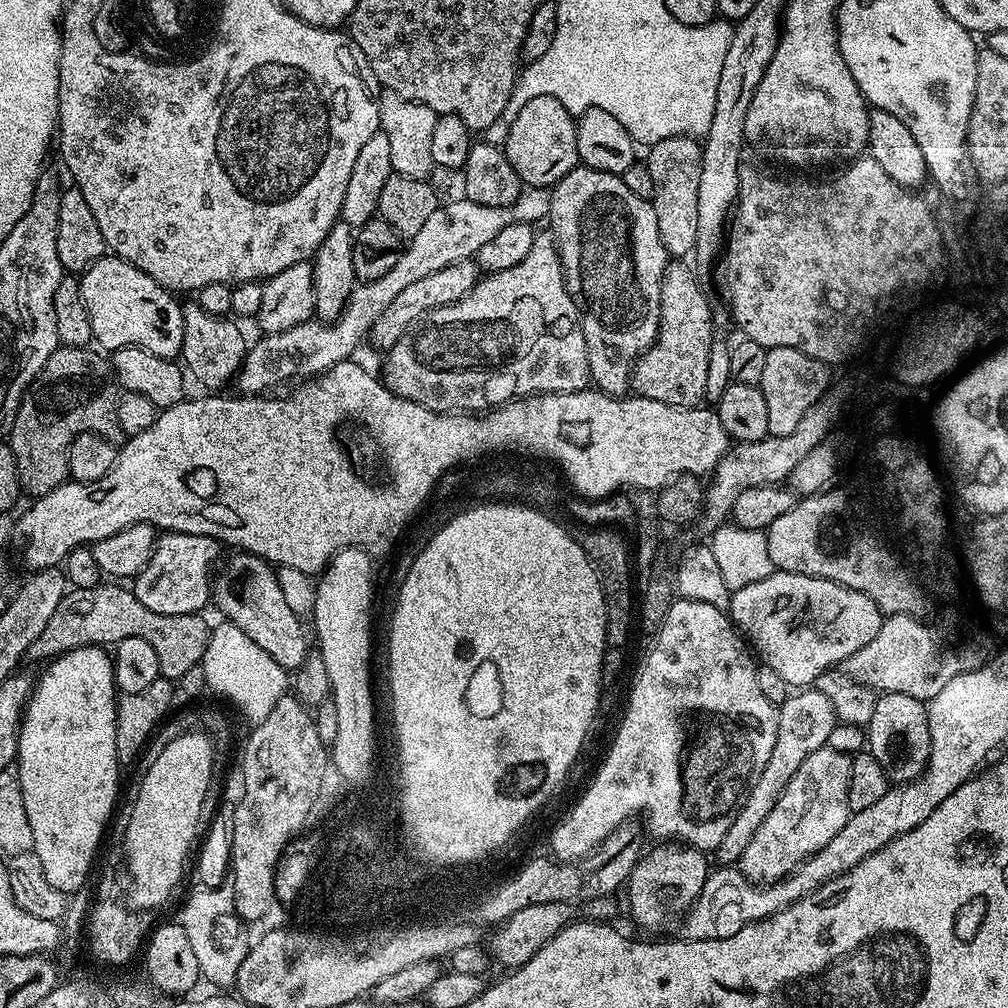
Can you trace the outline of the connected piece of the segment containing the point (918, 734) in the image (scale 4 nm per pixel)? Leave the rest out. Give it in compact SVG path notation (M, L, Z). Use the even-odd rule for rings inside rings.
M902 693L877 695L874 715L866 726L866 748L882 765L893 785L911 784L919 780L930 758L930 726L925 701Z

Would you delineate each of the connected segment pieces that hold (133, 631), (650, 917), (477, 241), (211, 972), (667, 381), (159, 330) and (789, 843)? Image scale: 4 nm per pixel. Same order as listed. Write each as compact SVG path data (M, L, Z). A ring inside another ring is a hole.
M101 582L97 588L72 588L65 592L62 602L58 602L58 610L54 610L50 622L46 622L42 634L38 634L31 643L27 659L47 661L75 648L114 646L122 642L122 638L143 638L154 646L158 654L163 679L179 681L186 670L197 667L203 661L210 631L210 624L203 620L203 615L154 614L154 610L138 602L131 587L119 588L116 584L119 583Z
M664 842L653 852L645 851L639 857L634 870L628 876L628 908L636 919L636 924L652 932L671 920L679 921L691 908L693 902L702 894L710 865L703 851L680 842Z
M525 187L520 196L508 208L479 205L465 198L452 200L449 204L441 203L426 218L422 230L414 234L403 245L400 257L395 266L386 270L377 280L365 280L357 283L350 294L344 312L336 319L335 324L322 324L313 318L304 324L294 326L285 332L269 332L261 335L256 345L249 347L244 354L240 371L236 373L235 387L241 393L258 396L271 393L279 384L287 380L299 381L311 378L324 372L330 366L349 359L352 351L360 344L360 339L367 337L372 323L410 282L418 282L418 278L426 278L434 270L442 270L442 266L454 266L454 262L471 260L478 250L482 250L485 242L490 242L502 226L510 226L514 222L535 225L536 220L543 221L548 214L548 188Z
M201 887L184 904L178 916L178 922L190 938L190 946L198 958L201 977L205 981L217 984L217 989L228 990L235 985L238 978L238 966L246 958L250 947L245 921L241 920L234 906L234 894L231 887Z
M672 262L664 271L660 287L660 329L656 335L656 343L648 347L632 367L630 388L635 395L654 398L670 406L695 408L704 400L706 390L706 365L710 363L710 350L714 339L714 333L712 333L714 308L713 305L708 305L708 300L704 297L699 282L696 281L697 273L691 267L689 268L684 265L684 262Z
M105 254L103 258L101 258L98 262L94 262L86 269L86 271L83 272L83 274L79 277L79 281L80 289L82 290L82 302L86 306L86 314L90 318L92 338L97 345L99 343L101 344L101 346L99 345L101 349L108 348L104 350L115 350L117 348L141 348L150 354L161 356L167 360L180 356L180 347L182 346L182 308L179 303L176 305L177 297L173 295L173 293L169 292L167 288L162 287L161 284L156 284L154 282L154 278L150 278L142 270L138 270L130 262L126 262L120 256Z
M827 746L814 750L798 774L790 778L790 786L782 790L782 798L774 802L774 810L766 822L758 826L750 846L742 854L739 870L745 878L759 886L774 884L795 872L818 850L822 850L846 826L850 815L848 795L850 794L850 766L852 757Z

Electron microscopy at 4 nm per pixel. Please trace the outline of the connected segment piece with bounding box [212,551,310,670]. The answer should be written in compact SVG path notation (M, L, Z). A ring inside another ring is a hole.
M237 551L228 560L224 569L215 573L212 582L212 600L220 607L227 623L238 626L250 642L262 646L278 666L286 670L297 670L303 665L310 649L310 640L304 637L304 628L276 577L277 569L262 556L249 556L247 552Z

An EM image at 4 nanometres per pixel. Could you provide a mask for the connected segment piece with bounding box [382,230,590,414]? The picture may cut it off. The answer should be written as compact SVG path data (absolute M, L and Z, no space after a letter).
M537 231L534 238L534 246L518 266L510 266L510 270L493 272L477 280L472 287L458 302L438 306L429 312L423 312L409 328L404 331L402 338L394 342L392 348L387 349L384 360L383 383L397 396L406 398L423 408L429 408L435 412L447 412L449 414L480 414L485 410L491 410L501 404L507 404L509 400L517 397L534 396L542 392L583 392L589 387L590 377L588 375L588 351L586 350L586 338L580 325L580 312L576 309L576 304L572 300L572 295L568 292L568 287L564 281L564 271L560 255L556 249L556 240L551 231Z

